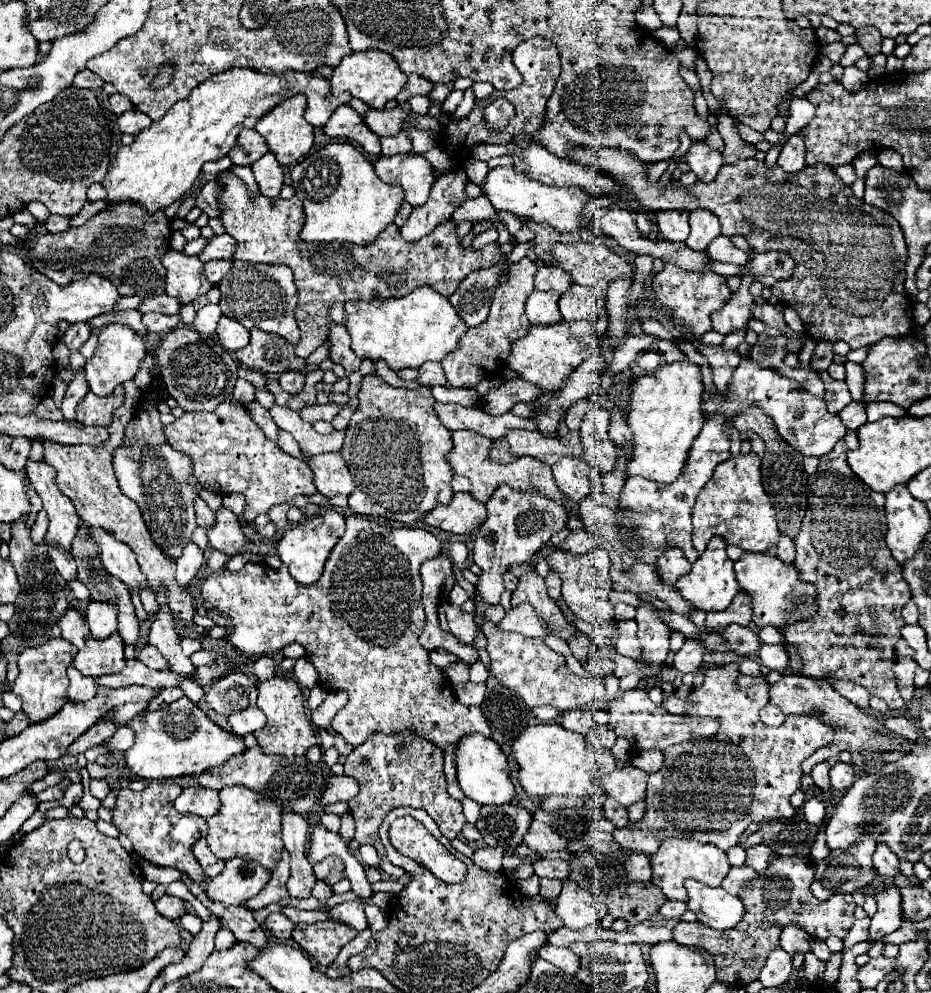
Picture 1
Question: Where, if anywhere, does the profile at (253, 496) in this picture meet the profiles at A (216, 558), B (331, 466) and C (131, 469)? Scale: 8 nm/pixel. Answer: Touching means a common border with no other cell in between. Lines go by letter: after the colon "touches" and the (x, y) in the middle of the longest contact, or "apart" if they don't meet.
A: apart
B: touches (312, 475)
C: touches (177, 450)

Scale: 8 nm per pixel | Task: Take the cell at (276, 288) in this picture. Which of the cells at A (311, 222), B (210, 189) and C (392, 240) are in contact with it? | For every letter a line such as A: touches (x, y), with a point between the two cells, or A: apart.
A: apart
B: apart
C: touches (293, 281)

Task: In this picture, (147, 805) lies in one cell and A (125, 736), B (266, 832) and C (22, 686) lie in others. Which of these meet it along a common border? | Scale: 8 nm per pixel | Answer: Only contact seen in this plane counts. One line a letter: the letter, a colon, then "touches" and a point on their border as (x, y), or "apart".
A: apart
B: touches (207, 827)
C: apart

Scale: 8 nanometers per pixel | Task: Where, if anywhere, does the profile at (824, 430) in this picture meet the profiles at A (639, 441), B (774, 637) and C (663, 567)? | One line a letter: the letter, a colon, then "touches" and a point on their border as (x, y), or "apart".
A: touches (687, 454)
B: apart
C: touches (679, 549)

